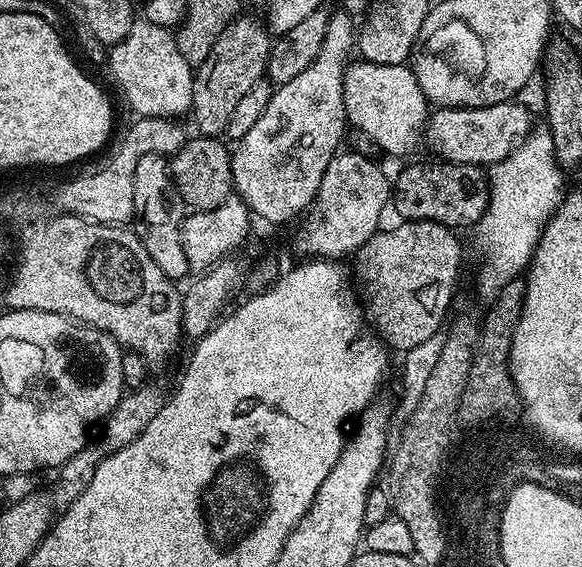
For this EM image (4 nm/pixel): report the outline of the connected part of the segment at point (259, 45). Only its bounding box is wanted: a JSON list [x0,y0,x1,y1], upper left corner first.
[190,16,274,137]

